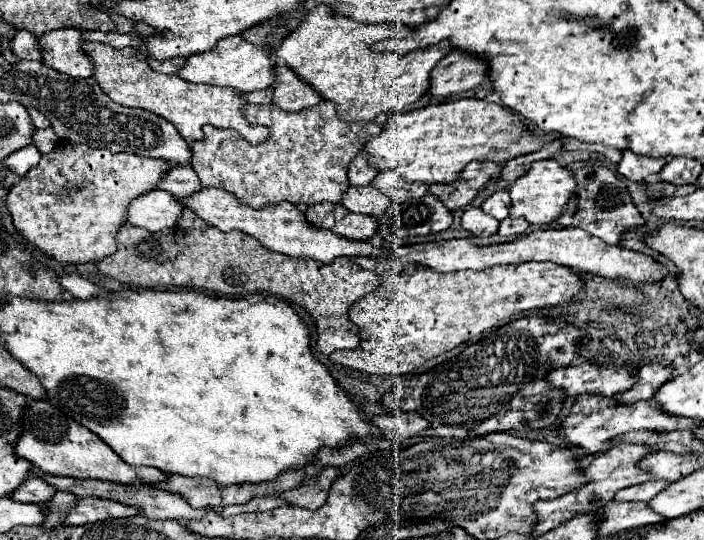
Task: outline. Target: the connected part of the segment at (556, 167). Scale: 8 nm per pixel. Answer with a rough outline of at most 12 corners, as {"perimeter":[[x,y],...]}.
{"perimeter":[[536,161],[510,185],[510,217],[558,221],[576,177]]}

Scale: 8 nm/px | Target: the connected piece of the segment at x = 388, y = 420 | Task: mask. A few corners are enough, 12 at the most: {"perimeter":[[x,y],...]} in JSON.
{"perimeter":[[390,413],[372,419],[386,437],[410,439],[430,425],[422,415]]}

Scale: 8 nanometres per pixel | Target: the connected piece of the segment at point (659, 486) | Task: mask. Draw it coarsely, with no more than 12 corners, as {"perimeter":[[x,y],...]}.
{"perimeter":[[668,481],[624,487],[614,501],[648,501],[660,493]]}

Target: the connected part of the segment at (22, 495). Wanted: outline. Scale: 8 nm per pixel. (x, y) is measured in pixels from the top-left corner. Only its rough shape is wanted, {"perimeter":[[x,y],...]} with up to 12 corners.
{"perimeter":[[28,477],[8,497],[20,503],[50,501],[56,489]]}

